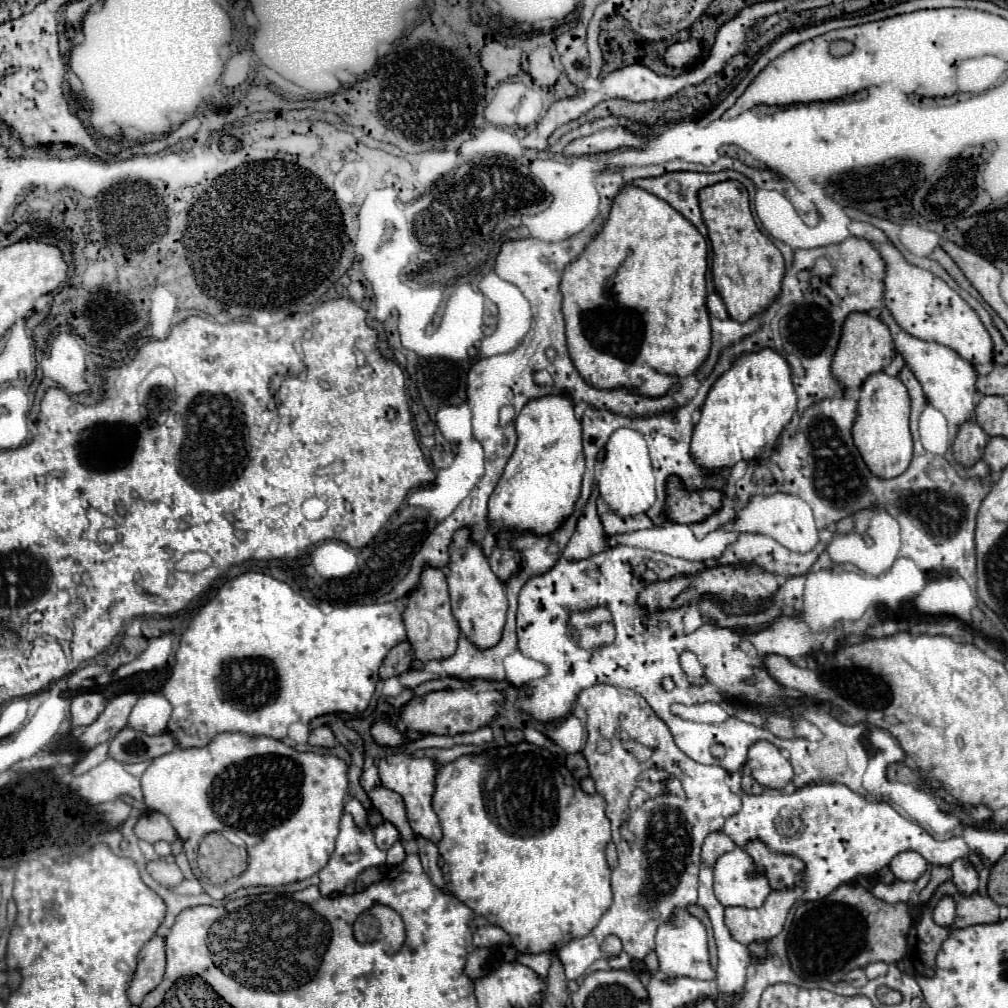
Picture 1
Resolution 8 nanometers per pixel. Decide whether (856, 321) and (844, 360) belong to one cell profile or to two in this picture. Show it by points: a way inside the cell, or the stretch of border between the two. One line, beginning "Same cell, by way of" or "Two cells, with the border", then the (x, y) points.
Same cell, by way of (849, 336)

